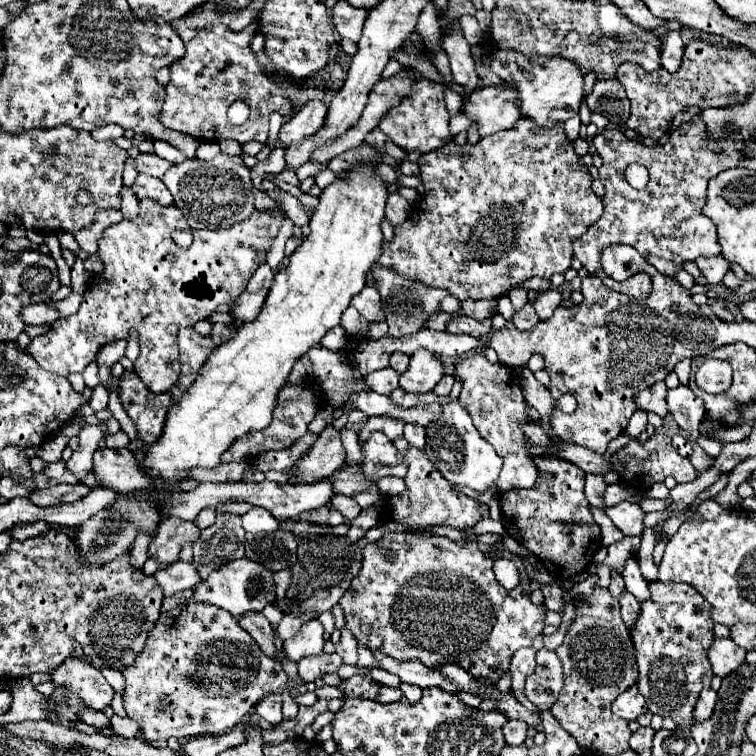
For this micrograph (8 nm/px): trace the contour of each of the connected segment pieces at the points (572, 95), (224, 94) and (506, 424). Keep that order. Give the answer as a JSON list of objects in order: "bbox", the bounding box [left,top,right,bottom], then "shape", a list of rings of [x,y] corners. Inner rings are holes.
[{"bbox":[490,51,584,127],"shape":[[[494,51],[490,69],[518,89],[522,115],[534,119],[540,127],[552,127],[558,121],[568,121],[578,113],[584,99],[584,71],[570,59],[544,55],[526,59],[526,55],[518,55],[518,51]]]},{"bbox":[160,23,292,145],"shape":[[[258,23],[248,25],[246,29],[234,33],[232,29],[228,29],[226,25],[208,25],[204,29],[198,31],[198,35],[194,39],[190,39],[190,43],[186,45],[186,55],[176,61],[170,71],[170,83],[166,85],[166,101],[160,113],[160,121],[180,133],[188,133],[200,141],[218,141],[218,139],[234,139],[240,145],[248,143],[248,141],[260,141],[264,143],[268,139],[268,115],[272,111],[280,111],[282,115],[288,115],[292,111],[292,103],[290,99],[274,85],[274,81],[264,73],[264,67],[256,61],[256,55],[250,51],[250,39],[252,35],[258,31]],[[240,81],[246,81],[246,89],[240,87]],[[236,99],[246,101],[250,105],[250,117],[244,125],[232,125],[226,119],[226,109],[230,103],[234,103]]]},{"bbox":[454,351,540,491],"shape":[[[476,351],[474,355],[454,363],[454,377],[462,383],[458,401],[470,413],[478,433],[504,459],[504,467],[498,479],[498,489],[500,491],[530,489],[536,483],[540,471],[538,471],[538,465],[534,463],[534,453],[528,451],[532,443],[528,435],[524,435],[522,431],[522,425],[530,423],[530,417],[528,417],[528,405],[526,405],[516,371],[502,363],[490,363],[482,351]]]}]

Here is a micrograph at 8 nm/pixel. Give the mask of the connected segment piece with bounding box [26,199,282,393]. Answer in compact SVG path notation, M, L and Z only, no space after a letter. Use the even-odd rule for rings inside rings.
M154 199L140 201L140 213L132 221L120 221L104 229L102 237L98 239L98 257L104 263L104 271L94 275L88 283L80 309L70 315L50 323L48 333L38 335L26 347L26 353L36 359L46 371L58 375L82 373L90 361L98 357L98 351L116 339L126 339L130 329L136 329L140 335L140 357L134 363L134 369L144 381L144 385L154 391L170 391L174 383L178 383L180 375L180 353L176 345L176 331L180 327L192 327L200 319L208 319L214 311L230 311L236 297L246 289L248 279L252 277L254 269L266 261L266 251L270 249L272 241L278 235L282 225L282 215L278 213L260 213L254 211L244 223L238 223L230 229L216 229L216 231L198 231L190 229L182 211L176 205L162 207ZM174 231L188 231L192 233L194 241L188 249L182 249L174 243Z

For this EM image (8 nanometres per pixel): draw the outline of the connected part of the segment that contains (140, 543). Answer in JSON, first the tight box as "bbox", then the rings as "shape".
{"bbox":[132,531,154,567],"shape":[[[138,531],[138,535],[136,535],[136,541],[134,541],[134,547],[132,547],[132,565],[136,567],[142,567],[144,565],[144,561],[148,559],[148,549],[150,549],[150,545],[152,545],[152,541],[154,541],[154,535],[150,535],[150,533],[146,533],[146,531]]]}

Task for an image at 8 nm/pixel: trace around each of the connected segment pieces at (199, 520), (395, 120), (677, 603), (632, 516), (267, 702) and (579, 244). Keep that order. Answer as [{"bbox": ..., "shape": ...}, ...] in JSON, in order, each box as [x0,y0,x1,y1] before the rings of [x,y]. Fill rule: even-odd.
[{"bbox":[194,507,218,529],"shape":[[[210,507],[210,509],[202,511],[202,513],[200,513],[200,515],[194,519],[194,523],[196,523],[200,529],[206,529],[206,527],[210,527],[210,525],[214,523],[216,511],[218,511],[218,507]]]},{"bbox":[378,75,452,155],"shape":[[[418,75],[410,95],[398,107],[390,109],[378,127],[402,149],[420,151],[424,155],[436,151],[438,147],[444,147],[452,139],[448,121],[450,121],[450,113],[444,103],[444,85],[428,81],[422,75]]]},{"bbox":[632,583,714,725],"shape":[[[650,583],[650,599],[642,603],[632,627],[634,655],[638,665],[638,689],[646,697],[648,709],[662,717],[672,717],[678,725],[692,725],[692,705],[714,677],[708,649],[714,641],[712,607],[686,583]]]},{"bbox":[606,503,644,535],"shape":[[[620,503],[614,507],[606,509],[606,515],[614,521],[614,525],[624,533],[624,535],[642,535],[644,531],[644,511],[640,505],[634,503]]]},{"bbox":[256,693,284,725],"shape":[[[272,693],[266,699],[262,699],[256,705],[256,713],[262,719],[266,719],[268,723],[272,723],[272,725],[282,723],[284,721],[284,715],[282,715],[282,695],[280,693]]]},{"bbox":[574,117,742,279],"shape":[[[694,117],[690,123],[684,123],[680,129],[672,131],[670,139],[658,147],[658,145],[644,145],[636,139],[628,139],[620,129],[604,129],[600,131],[592,143],[598,151],[598,155],[602,157],[602,167],[600,171],[600,181],[606,187],[606,195],[602,197],[604,201],[604,215],[582,235],[574,241],[574,257],[578,257],[584,265],[584,269],[588,269],[590,275],[598,275],[602,279],[602,251],[614,243],[624,243],[624,245],[632,245],[636,247],[636,251],[648,261],[652,263],[662,275],[670,275],[674,277],[678,271],[682,271],[682,265],[686,261],[694,261],[696,257],[710,257],[710,255],[718,255],[718,235],[714,231],[714,223],[710,219],[706,219],[706,215],[702,215],[702,203],[706,201],[706,183],[712,175],[718,175],[720,171],[732,169],[738,165],[740,161],[740,151],[742,151],[742,139],[738,135],[728,135],[726,139],[712,143],[708,141],[708,137],[704,135],[704,123],[700,121],[700,117]],[[630,163],[640,163],[650,171],[650,183],[646,189],[636,191],[628,185],[628,181],[624,179],[624,169]]]}]

